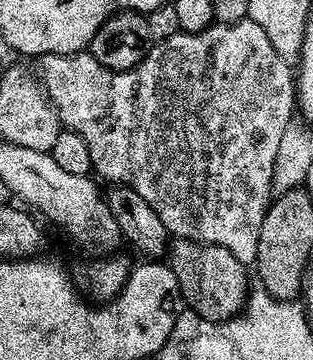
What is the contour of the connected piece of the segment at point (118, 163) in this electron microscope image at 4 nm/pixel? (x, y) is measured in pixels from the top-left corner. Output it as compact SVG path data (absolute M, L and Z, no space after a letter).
M251 19L240 20L234 24L218 24L214 23L207 30L202 32L177 32L171 38L166 40L156 41L150 47L148 54L146 54L142 60L136 64L131 70L123 70L122 72L116 72L111 70L107 66L103 66L94 58L94 56L87 50L83 52L76 52L75 54L47 54L40 57L36 61L37 68L35 67L35 75L38 80L41 81L41 87L45 89L45 95L53 103L53 107L57 110L57 116L61 120L62 129L79 134L79 138L83 138L83 142L87 142L87 146L91 150L91 162L93 163L93 172L96 173L102 181L110 180L108 183L113 186L124 186L135 190L135 194L139 194L139 198L143 198L143 202L147 202L151 206L151 210L155 210L155 214L159 214L159 222L163 222L163 226L169 232L170 237L179 240L197 240L201 244L214 244L215 246L223 246L227 250L231 250L231 254L235 254L235 258L239 258L239 262L243 262L246 266L256 265L257 251L259 250L259 226L263 226L263 218L265 217L265 211L269 209L271 203L271 197L274 195L272 190L272 170L275 169L275 156L278 153L279 142L282 141L283 130L287 127L287 122L295 116L295 72L291 67L291 64L284 61L280 57L278 51L271 46L271 41L267 36L263 27L257 25L255 21Z

